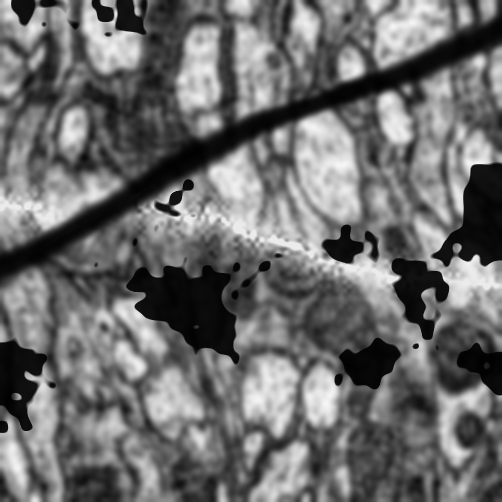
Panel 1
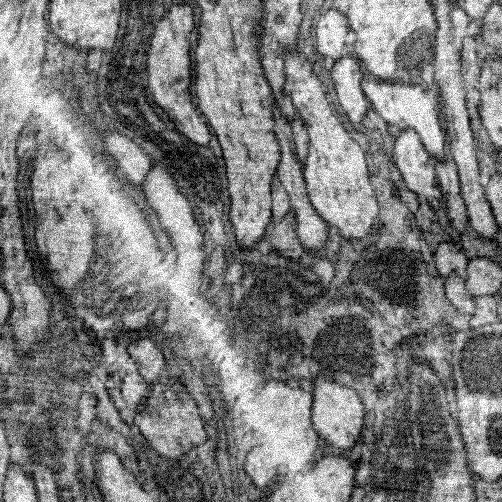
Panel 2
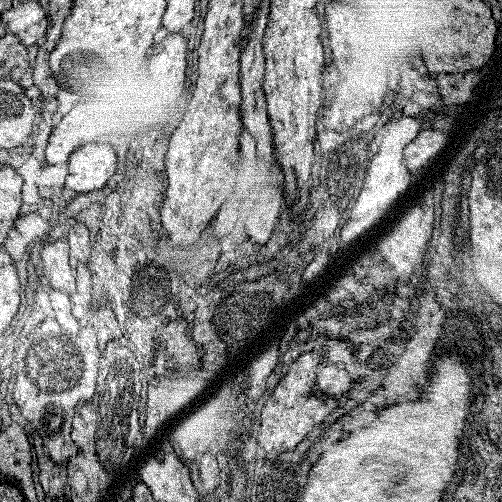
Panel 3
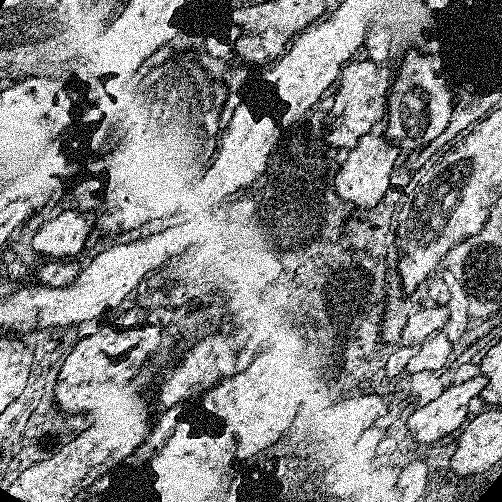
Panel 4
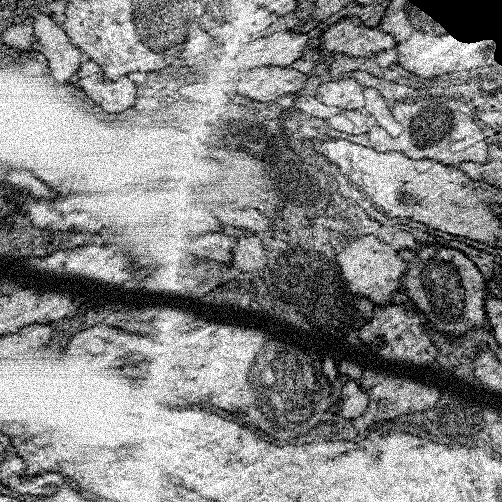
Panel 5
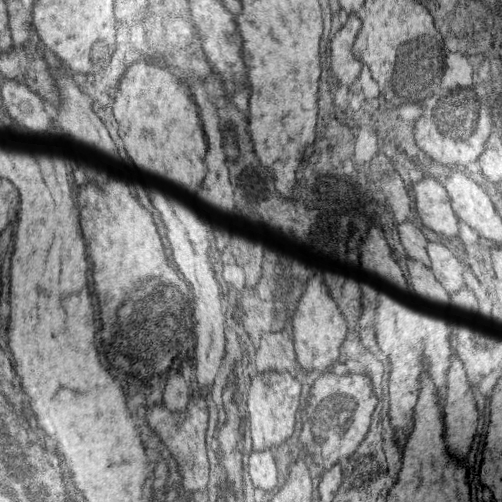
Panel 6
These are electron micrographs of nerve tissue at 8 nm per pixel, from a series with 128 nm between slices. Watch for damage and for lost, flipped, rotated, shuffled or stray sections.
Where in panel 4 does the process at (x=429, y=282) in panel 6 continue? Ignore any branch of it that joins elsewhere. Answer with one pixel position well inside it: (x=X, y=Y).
(x=420, y=324)

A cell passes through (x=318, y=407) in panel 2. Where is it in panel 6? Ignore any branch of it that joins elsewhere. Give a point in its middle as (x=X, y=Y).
(x=317, y=330)

